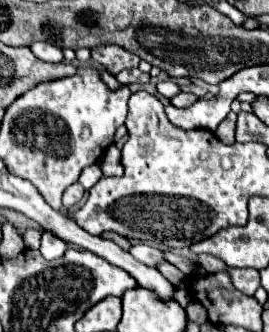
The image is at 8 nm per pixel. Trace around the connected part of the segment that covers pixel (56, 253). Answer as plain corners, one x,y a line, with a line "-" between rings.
44,232
42,234
42,242
40,242
40,252
46,260
56,260
64,254
64,250
68,248
68,244
64,240
60,240
58,236
54,236
52,232

